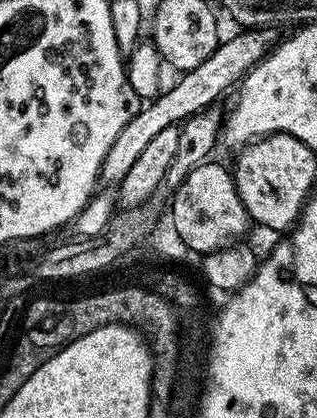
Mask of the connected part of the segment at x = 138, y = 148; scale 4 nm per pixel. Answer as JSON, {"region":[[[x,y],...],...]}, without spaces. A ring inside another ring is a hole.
{"region":[[[250,28],[237,31],[237,36],[232,36],[217,45],[217,48],[201,66],[195,67],[190,72],[183,73],[172,88],[164,94],[159,93],[150,103],[141,107],[136,116],[123,127],[118,134],[110,152],[103,160],[100,167],[99,185],[104,188],[114,188],[129,173],[134,166],[135,159],[145,150],[147,143],[154,138],[159,131],[175,127],[209,106],[217,103],[222,93],[228,88],[235,89],[244,75],[264,56],[267,56],[278,43],[278,32],[275,28]]]}

